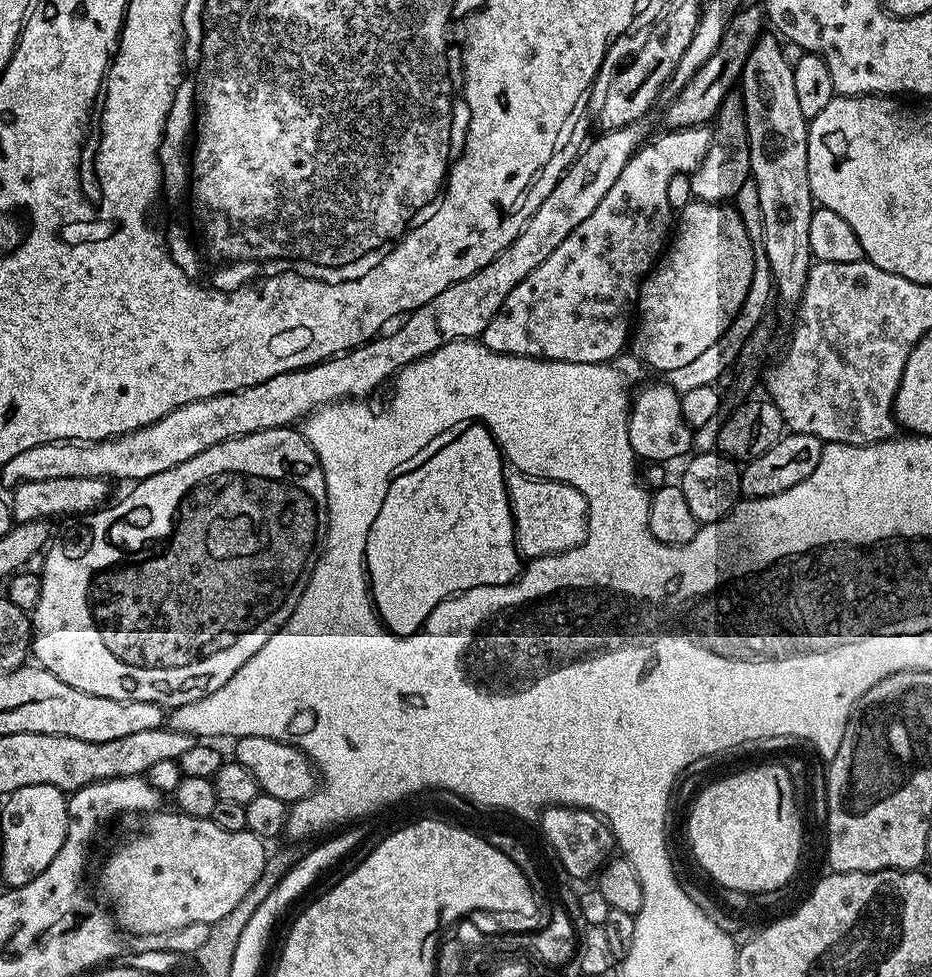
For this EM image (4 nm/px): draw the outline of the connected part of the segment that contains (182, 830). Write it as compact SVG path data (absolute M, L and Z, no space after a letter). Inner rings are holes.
M179 810L164 811L151 813L146 834L110 853L100 872L105 894L116 900L117 925L136 936L163 937L194 922L218 923L258 882L268 857L265 841L253 832L231 832L212 824L216 822L205 823ZM203 828L204 836L200 833Z

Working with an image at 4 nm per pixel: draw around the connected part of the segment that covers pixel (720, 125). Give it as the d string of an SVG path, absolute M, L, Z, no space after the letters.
M729 96L712 122L712 140L702 162L690 174L691 192L695 199L708 203L723 203L735 199L736 193L751 177L749 170L749 142L746 134L743 103L739 97Z

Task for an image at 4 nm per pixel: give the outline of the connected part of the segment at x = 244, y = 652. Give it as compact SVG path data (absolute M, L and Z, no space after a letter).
M289 426L246 434L218 446L210 446L210 450L202 450L202 454L182 462L182 466L162 470L162 474L141 480L133 488L136 489L129 496L122 497L116 505L113 503L91 513L83 521L85 524L73 534L73 544L63 548L53 543L43 553L44 569L38 572L40 597L30 613L30 652L34 660L36 656L35 663L39 667L54 674L54 678L62 678L62 682L66 682L66 686L74 686L74 690L98 698L154 702L163 704L165 709L177 710L226 686L226 682L230 682L230 678L234 678L234 674L238 674L238 670L242 670L242 666L250 662L250 658L254 658L262 646L266 646L268 639L288 621L298 606L304 587L308 585L308 577L316 566L318 549L328 527L326 482L322 466L303 431Z

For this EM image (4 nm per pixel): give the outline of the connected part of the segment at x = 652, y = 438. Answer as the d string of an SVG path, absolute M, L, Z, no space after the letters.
M671 383L648 384L640 393L633 395L630 400L628 413L628 437L632 453L641 461L664 462L660 460L676 460L687 457L692 444L693 429L682 418L680 393Z

